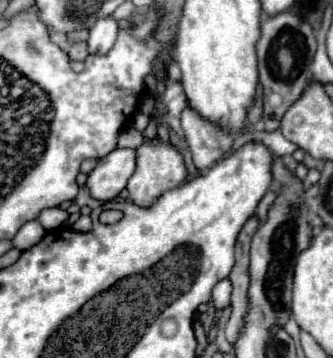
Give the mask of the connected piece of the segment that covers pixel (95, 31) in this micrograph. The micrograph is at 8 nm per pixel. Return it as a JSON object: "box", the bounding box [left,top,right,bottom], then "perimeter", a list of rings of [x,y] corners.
{"box":[87,18,119,54],"perimeter":[[[101,18],[95,22],[95,26],[89,30],[89,40],[87,40],[87,50],[89,54],[107,54],[115,40],[117,40],[119,26],[113,18]]]}

